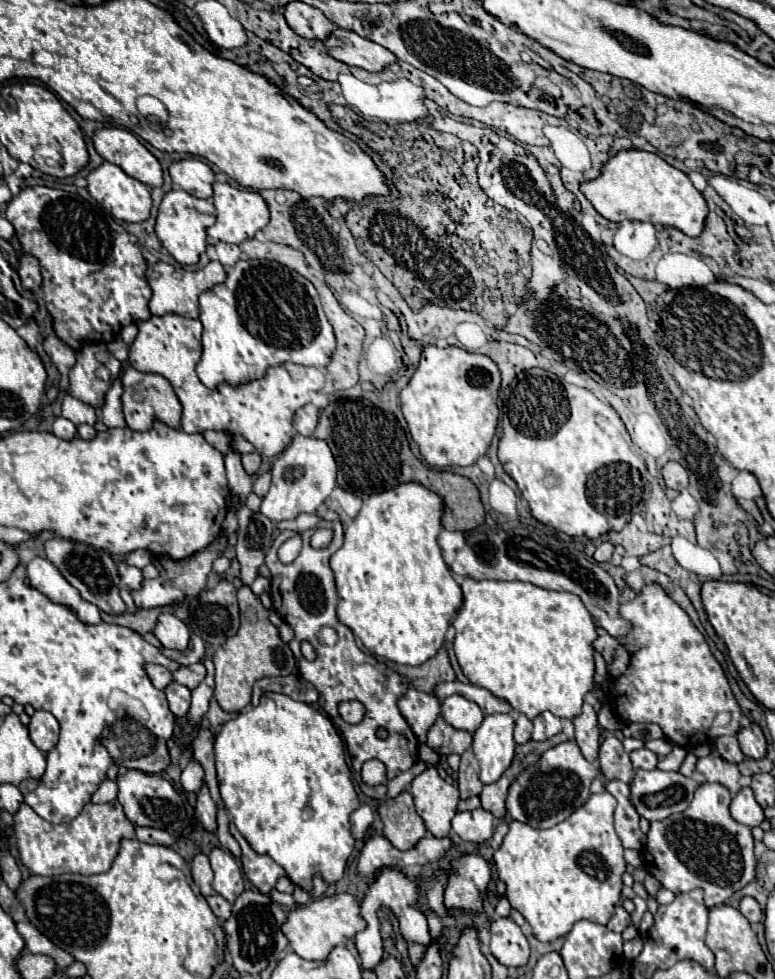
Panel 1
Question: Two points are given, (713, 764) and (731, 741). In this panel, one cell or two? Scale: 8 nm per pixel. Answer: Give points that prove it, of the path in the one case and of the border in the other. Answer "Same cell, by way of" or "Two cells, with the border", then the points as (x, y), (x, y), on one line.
Two cells, with the border (714, 751), (716, 753), (719, 753), (719, 756), (721, 756), (721, 758), (724, 758), (726, 761), (734, 762), (738, 765)

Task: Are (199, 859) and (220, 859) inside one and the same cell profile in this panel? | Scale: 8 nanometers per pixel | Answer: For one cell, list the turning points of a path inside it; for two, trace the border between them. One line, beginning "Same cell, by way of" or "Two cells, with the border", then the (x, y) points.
Two cells, with the border (208, 856), (214, 874), (212, 887), (216, 893)

